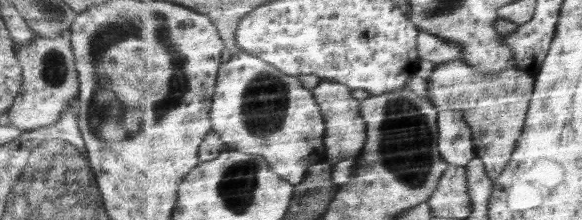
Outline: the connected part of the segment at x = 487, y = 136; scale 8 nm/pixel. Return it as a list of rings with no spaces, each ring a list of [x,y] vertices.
[[[465,60],[449,61],[441,63],[437,71],[427,79],[429,86],[428,99],[433,101],[441,112],[457,109],[465,113],[465,121],[472,126],[476,143],[477,156],[481,157],[488,167],[489,176],[497,182],[499,177],[510,167],[514,154],[517,152],[517,146],[527,127],[527,119],[536,88],[536,79],[529,75],[527,71],[519,68],[507,68],[503,72],[485,72],[483,68],[473,66]]]

